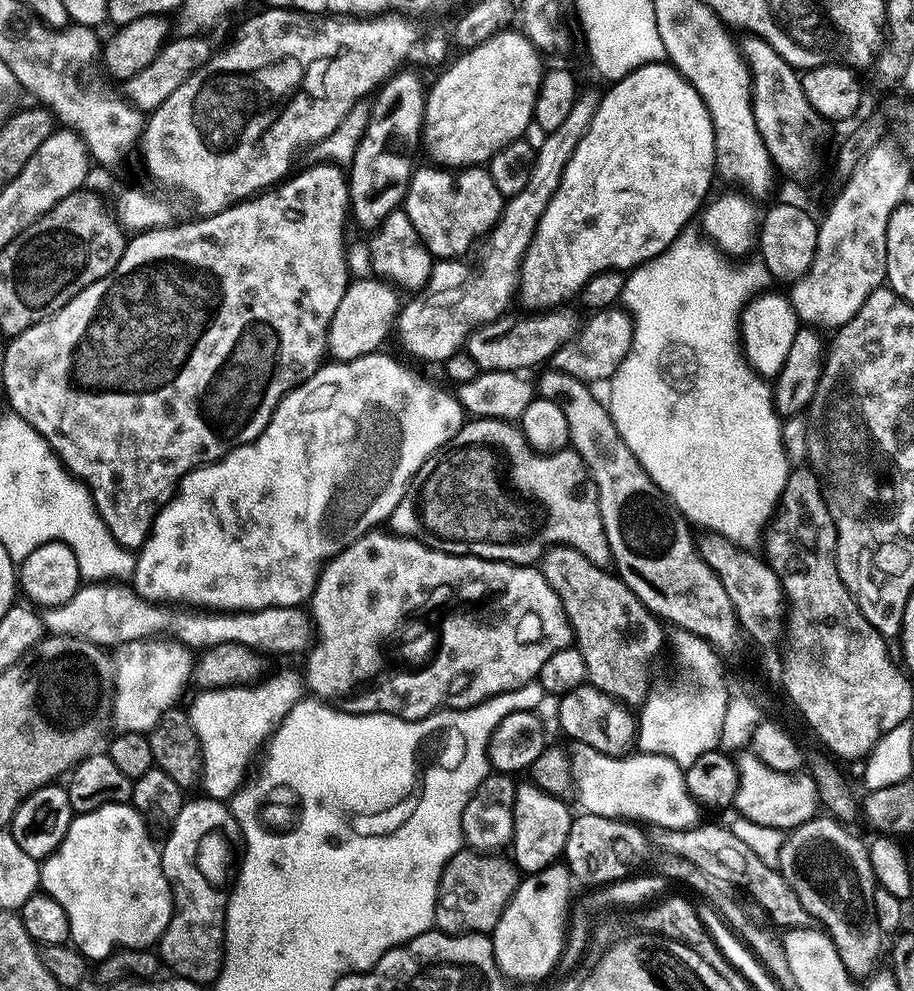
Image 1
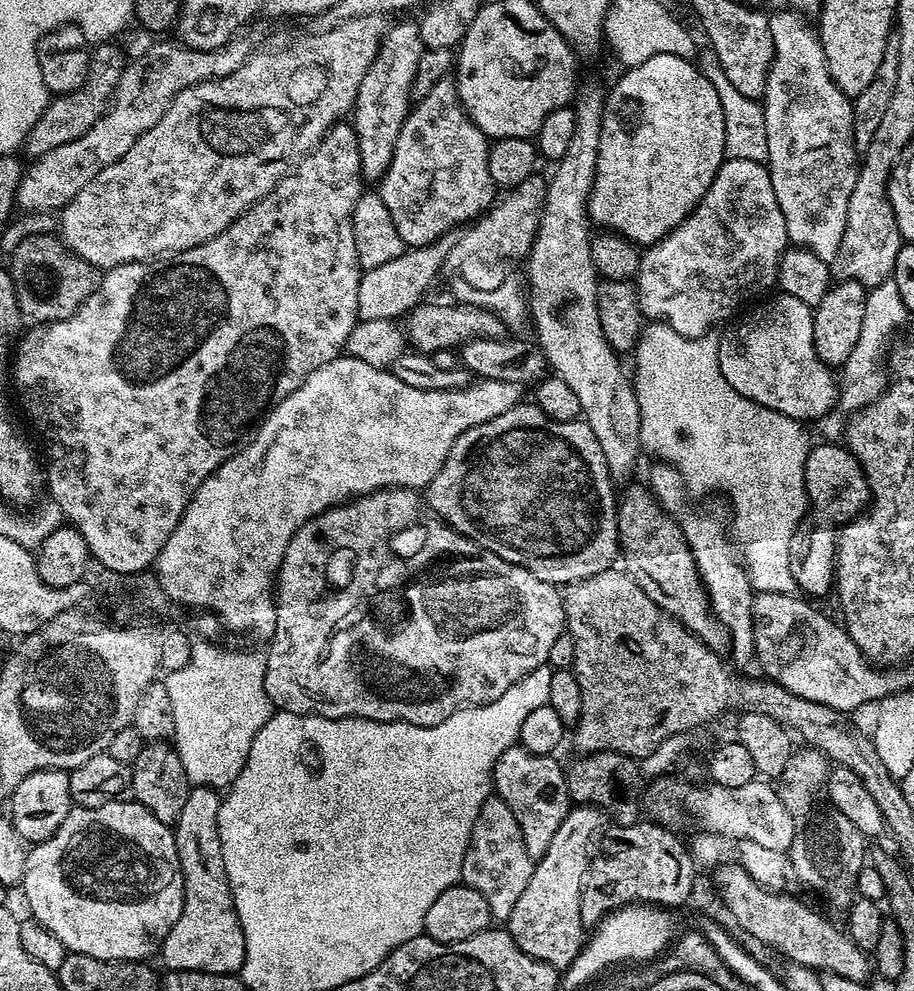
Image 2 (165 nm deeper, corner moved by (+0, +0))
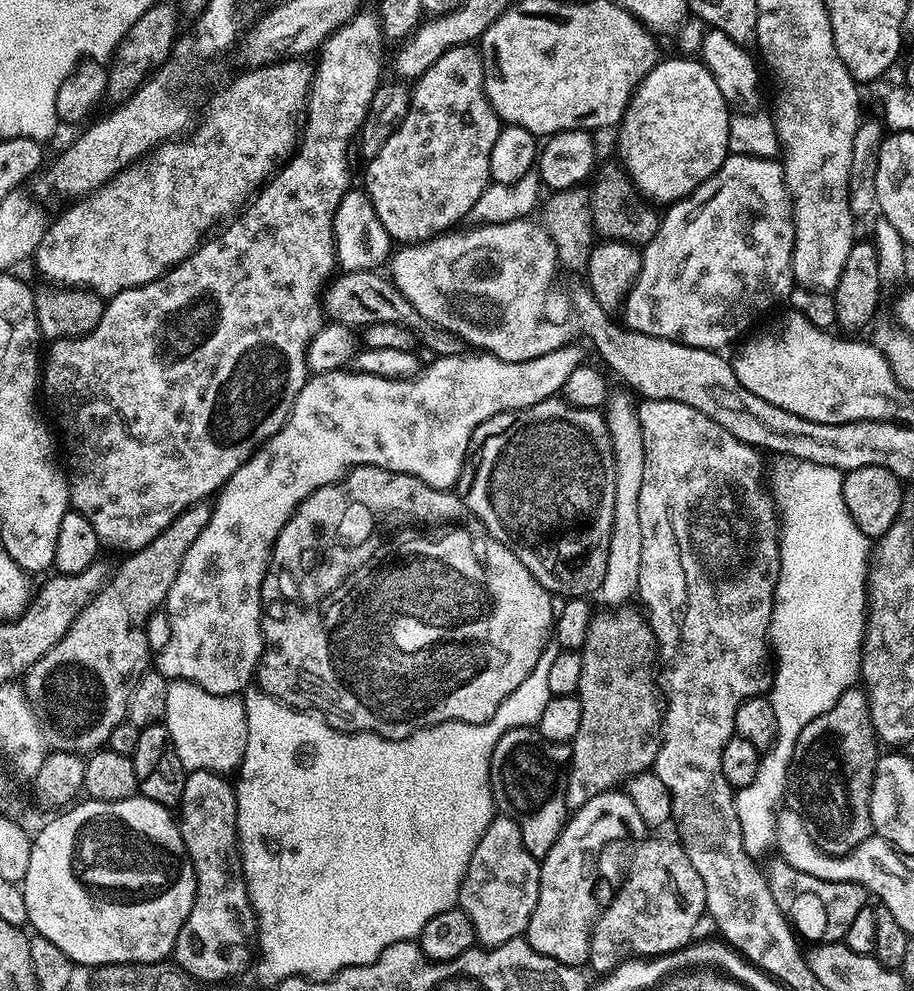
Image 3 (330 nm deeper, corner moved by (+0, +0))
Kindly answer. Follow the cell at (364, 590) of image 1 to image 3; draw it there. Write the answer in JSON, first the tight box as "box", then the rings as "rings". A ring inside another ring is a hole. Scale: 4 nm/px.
{"box":[254,466,554,740],"rings":[[[357,466],[347,473],[343,478],[334,481],[333,484],[327,484],[322,486],[318,490],[314,490],[314,494],[310,494],[296,507],[292,517],[286,522],[286,526],[282,526],[282,530],[278,534],[276,543],[272,546],[272,558],[268,561],[268,569],[264,575],[264,581],[260,587],[260,628],[264,631],[264,653],[260,655],[260,665],[256,668],[256,674],[254,677],[255,683],[267,694],[272,696],[276,700],[281,700],[283,704],[289,704],[290,707],[296,708],[300,712],[313,713],[327,722],[331,728],[336,728],[339,732],[372,732],[375,736],[385,736],[387,740],[401,740],[406,738],[410,734],[414,734],[418,730],[423,728],[433,728],[435,724],[445,724],[453,720],[454,722],[466,722],[467,724],[481,724],[486,722],[490,718],[494,718],[494,710],[498,710],[502,706],[502,702],[506,702],[510,698],[510,694],[514,694],[518,690],[518,685],[526,679],[526,674],[530,674],[530,670],[534,670],[534,666],[538,666],[538,658],[542,658],[542,650],[550,642],[550,633],[554,628],[554,597],[551,592],[547,592],[543,586],[541,586],[534,578],[534,574],[530,574],[530,570],[526,570],[526,566],[522,566],[522,562],[518,562],[518,558],[505,547],[502,542],[498,542],[488,531],[486,526],[482,526],[480,519],[468,509],[467,503],[455,491],[445,490],[442,488],[436,488],[436,494],[438,498],[444,500],[444,504],[450,504],[450,500],[454,499],[454,502],[458,502],[458,510],[456,512],[446,512],[442,510],[444,514],[438,514],[438,510],[410,510],[410,504],[408,504],[408,510],[400,510],[396,514],[396,518],[390,518],[388,522],[382,522],[382,528],[374,530],[372,534],[368,534],[368,528],[370,528],[370,514],[372,510],[378,510],[380,508],[380,498],[382,498],[382,490],[384,490],[384,468],[375,468],[374,466]],[[364,538],[368,540],[368,552],[366,552],[366,558],[358,564],[358,566],[352,566],[352,570],[348,570],[344,576],[342,576],[342,570],[338,568],[340,564],[340,554],[338,554],[338,544],[348,544],[346,540],[352,540],[352,550],[356,552],[358,548],[358,542],[364,542]]]}

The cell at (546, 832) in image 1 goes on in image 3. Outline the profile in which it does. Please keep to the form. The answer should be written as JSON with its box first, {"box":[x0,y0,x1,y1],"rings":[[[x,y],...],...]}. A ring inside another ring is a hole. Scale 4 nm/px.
{"box":[486,726,571,861],"rings":[[[518,726],[502,734],[498,738],[498,746],[492,748],[486,778],[492,787],[496,811],[517,824],[518,831],[522,833],[522,846],[526,846],[538,861],[550,854],[550,846],[558,842],[570,816],[564,785],[568,782],[565,765],[571,758],[571,743],[550,742],[532,726]]]}

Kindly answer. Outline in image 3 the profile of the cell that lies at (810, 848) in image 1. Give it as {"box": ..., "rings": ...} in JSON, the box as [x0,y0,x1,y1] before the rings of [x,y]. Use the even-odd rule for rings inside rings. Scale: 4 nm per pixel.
{"box":[783,686,878,852],"rings":[[[860,686],[846,689],[830,710],[798,734],[783,803],[787,811],[802,817],[810,838],[822,850],[849,852],[873,835],[870,790],[878,759],[876,744],[868,693]]]}

